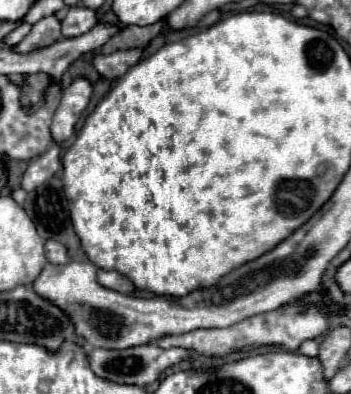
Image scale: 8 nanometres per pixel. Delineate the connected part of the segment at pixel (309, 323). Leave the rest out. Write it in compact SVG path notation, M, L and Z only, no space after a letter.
M285 304L273 312L263 312L251 318L245 318L229 328L213 328L213 330L193 330L181 336L167 336L161 338L157 344L163 348L171 348L171 346L183 346L195 352L201 352L205 356L227 356L233 348L243 348L249 344L273 344L273 346L285 346L289 350L297 350L301 346L301 342L305 340L313 340L321 334L325 334L329 330L329 320L327 316L323 316L315 306L305 306L299 304Z

